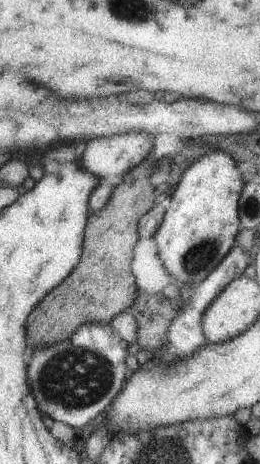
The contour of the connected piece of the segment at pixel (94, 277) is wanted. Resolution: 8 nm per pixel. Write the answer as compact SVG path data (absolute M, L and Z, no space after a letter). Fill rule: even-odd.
M150 157L143 160L138 166L128 171L128 176L113 188L110 200L99 211L92 210L88 215L83 251L77 267L71 271L71 275L59 283L29 315L27 319L27 333L31 335L31 347L41 343L57 343L69 339L82 325L93 322L110 322L118 313L125 311L134 303L136 294L136 279L132 272L134 260L134 247L140 240L138 234L139 220L153 206L155 206L156 186L151 184L151 173L157 167L157 160Z

